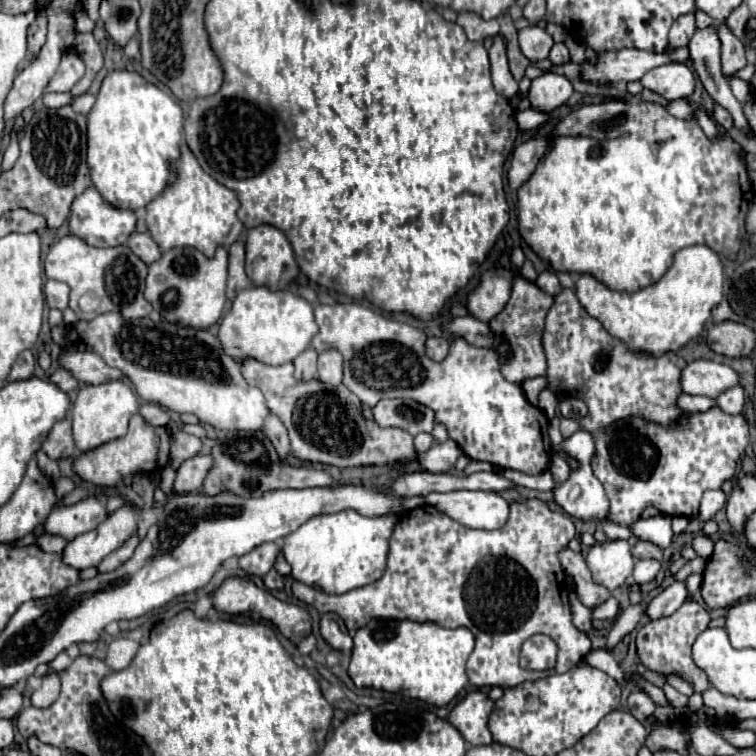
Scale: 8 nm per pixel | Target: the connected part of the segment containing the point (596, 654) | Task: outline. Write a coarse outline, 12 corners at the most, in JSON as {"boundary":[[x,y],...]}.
{"boundary":[[607,648],[593,650],[585,658],[589,666],[607,672],[627,684],[627,674]]}

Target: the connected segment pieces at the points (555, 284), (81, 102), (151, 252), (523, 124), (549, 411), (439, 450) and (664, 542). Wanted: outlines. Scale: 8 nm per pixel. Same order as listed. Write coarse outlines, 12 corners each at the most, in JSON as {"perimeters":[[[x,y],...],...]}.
{"perimeters":[[[543,272],[535,280],[541,290],[555,296],[561,284],[553,272]],[[83,94],[73,100],[73,110],[89,114],[95,104],[93,94]],[[133,232],[127,246],[147,266],[161,250],[149,234]],[[535,108],[519,110],[517,124],[521,130],[539,128],[549,112]],[[543,390],[541,410],[553,418],[557,410],[557,396],[551,390]],[[453,440],[433,444],[419,454],[427,472],[449,472],[459,456]],[[669,516],[639,518],[633,536],[659,548],[673,542]]]}

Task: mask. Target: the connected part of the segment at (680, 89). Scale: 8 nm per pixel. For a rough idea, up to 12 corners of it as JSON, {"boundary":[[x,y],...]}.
{"boundary":[[669,62],[649,70],[641,84],[667,100],[695,90],[687,64]]}

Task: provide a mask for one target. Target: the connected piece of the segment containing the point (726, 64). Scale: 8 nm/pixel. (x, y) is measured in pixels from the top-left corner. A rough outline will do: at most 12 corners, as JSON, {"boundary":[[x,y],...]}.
{"boundary":[[725,22],[717,26],[723,74],[747,64],[743,42]]}

